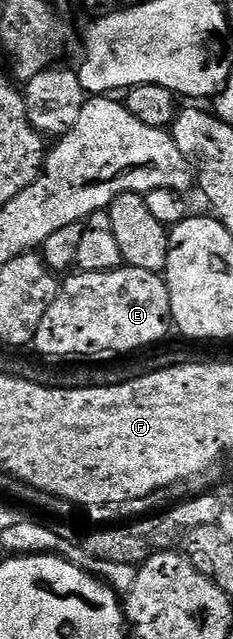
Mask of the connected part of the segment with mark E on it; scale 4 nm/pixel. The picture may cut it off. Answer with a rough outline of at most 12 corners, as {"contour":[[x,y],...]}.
{"contour":[[76,271],[45,310],[43,358],[135,354],[172,324],[160,273]]}

